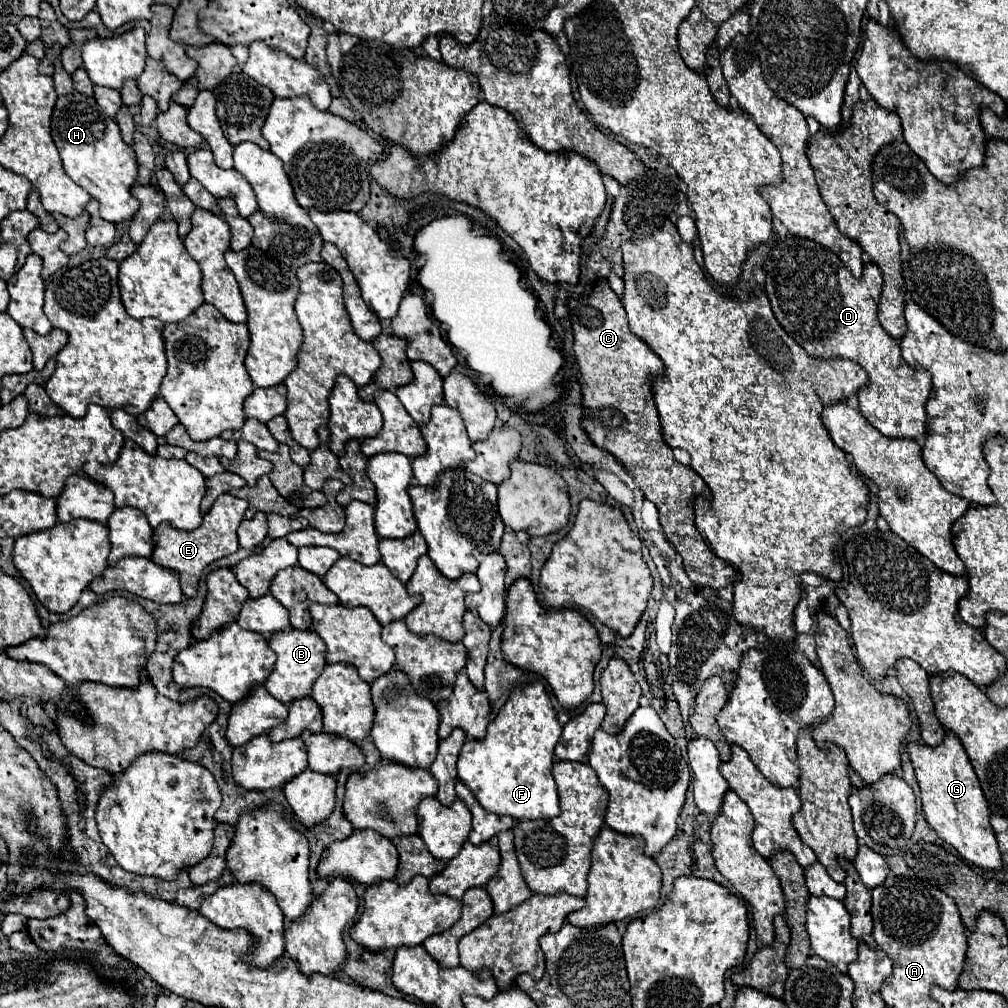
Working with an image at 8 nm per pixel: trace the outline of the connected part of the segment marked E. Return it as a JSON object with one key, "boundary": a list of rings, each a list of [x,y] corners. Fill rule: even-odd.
{"boundary":[[[222,494],[222,496],[218,496],[214,506],[210,508],[210,512],[204,514],[202,524],[196,530],[176,530],[170,524],[160,524],[154,530],[152,562],[160,564],[160,566],[166,566],[166,568],[178,570],[180,572],[182,592],[184,592],[184,596],[192,598],[192,594],[196,594],[196,590],[198,590],[198,582],[200,582],[202,570],[208,564],[212,564],[214,560],[230,556],[230,554],[234,554],[240,548],[236,530],[238,530],[240,522],[244,520],[246,510],[248,510],[248,502],[246,500],[236,498],[232,494]]]}

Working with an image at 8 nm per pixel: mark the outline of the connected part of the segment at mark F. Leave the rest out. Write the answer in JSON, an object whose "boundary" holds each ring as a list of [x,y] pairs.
{"boundary":[[[540,682],[516,688],[508,702],[502,706],[498,716],[490,722],[484,740],[470,740],[462,746],[458,758],[458,778],[472,790],[476,800],[484,810],[494,814],[506,814],[514,820],[538,820],[538,818],[556,818],[560,814],[556,782],[552,778],[554,766],[554,746],[562,734],[562,726],[556,720],[554,706]]]}

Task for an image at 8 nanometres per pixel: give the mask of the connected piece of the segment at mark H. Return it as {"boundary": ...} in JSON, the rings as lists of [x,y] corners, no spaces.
{"boundary":[[[72,92],[60,96],[54,106],[52,138],[66,174],[100,202],[100,216],[114,224],[132,220],[140,208],[140,202],[130,192],[138,178],[138,162],[134,150],[120,138],[116,120],[104,114],[92,96]]]}

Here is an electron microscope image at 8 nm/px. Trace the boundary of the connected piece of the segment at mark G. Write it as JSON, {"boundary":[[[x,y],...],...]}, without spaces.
{"boundary":[[[946,732],[940,746],[930,748],[924,744],[908,744],[908,752],[920,784],[920,800],[928,824],[946,844],[954,846],[968,864],[980,870],[1002,870],[1002,856],[990,824],[988,802],[962,742],[952,732]]]}

